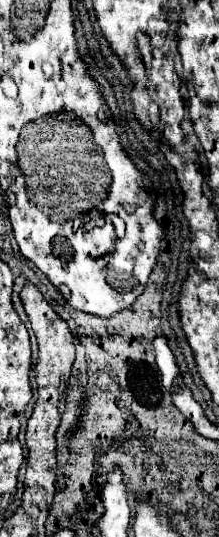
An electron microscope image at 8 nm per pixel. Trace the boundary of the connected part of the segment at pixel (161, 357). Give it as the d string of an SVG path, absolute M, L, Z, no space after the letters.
M157 336L153 340L153 346L155 346L155 362L157 362L157 368L161 372L161 378L163 378L163 386L173 386L173 380L175 380L175 356L171 352L171 348L167 346L167 340L163 336Z

